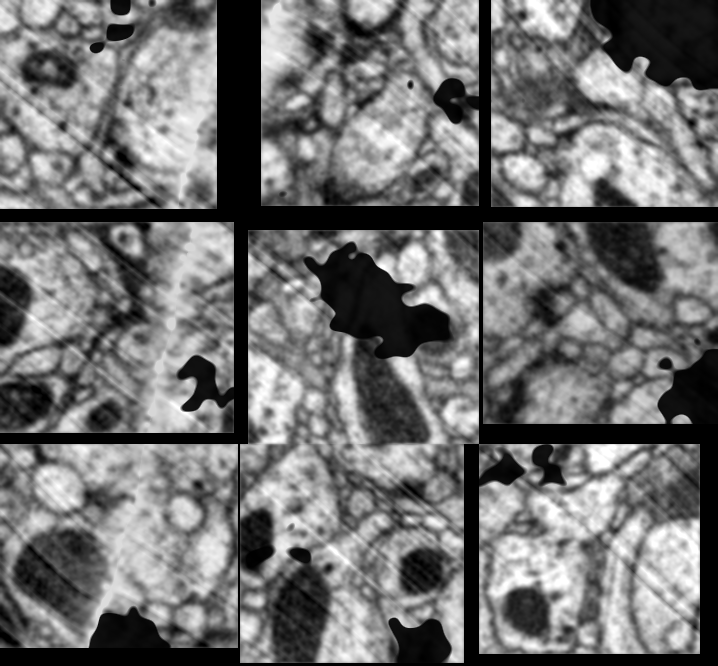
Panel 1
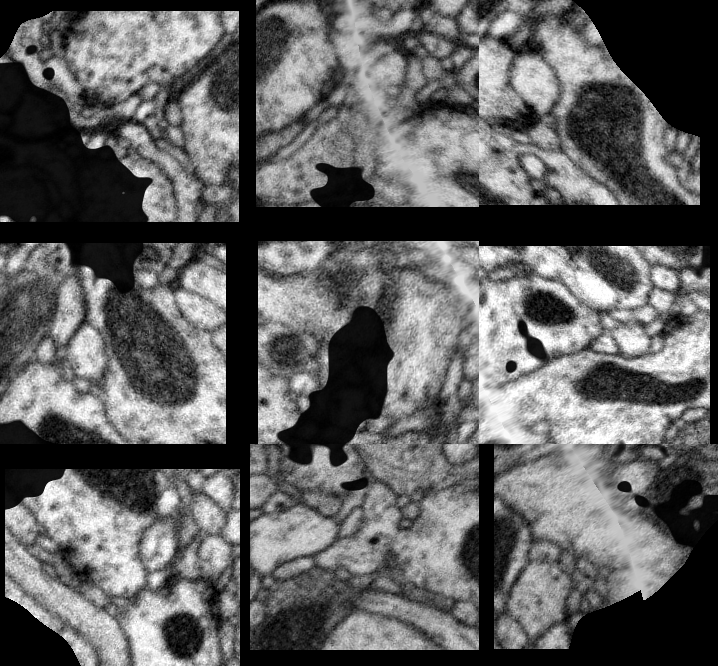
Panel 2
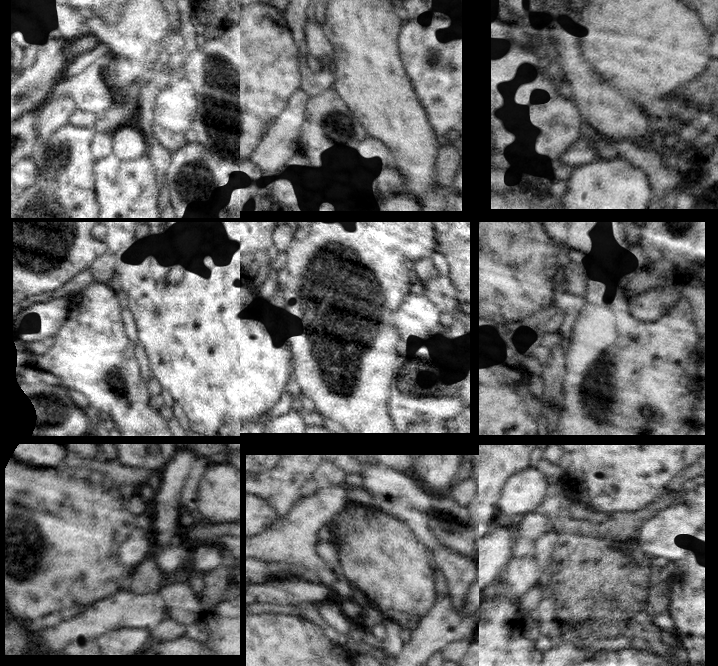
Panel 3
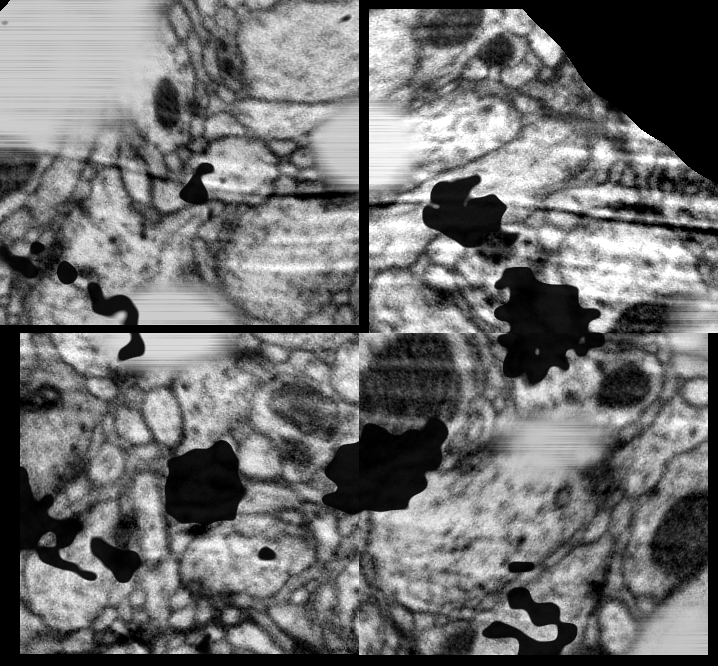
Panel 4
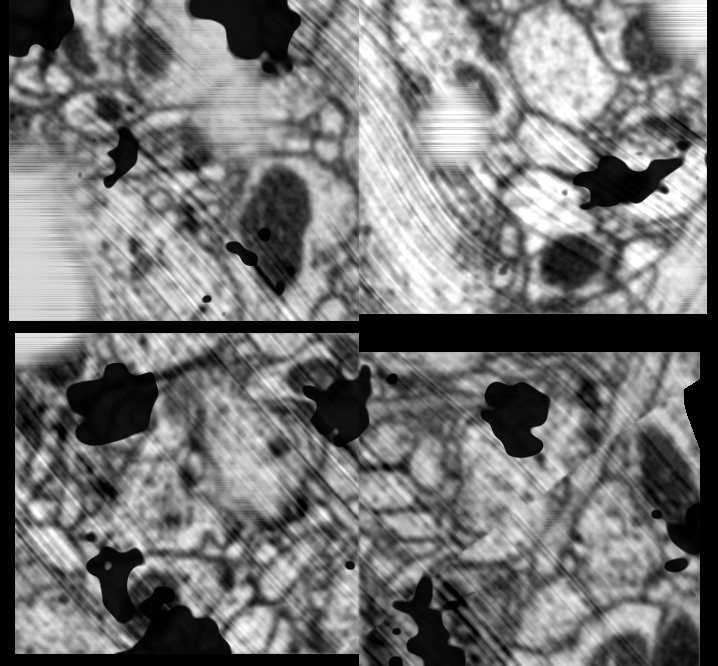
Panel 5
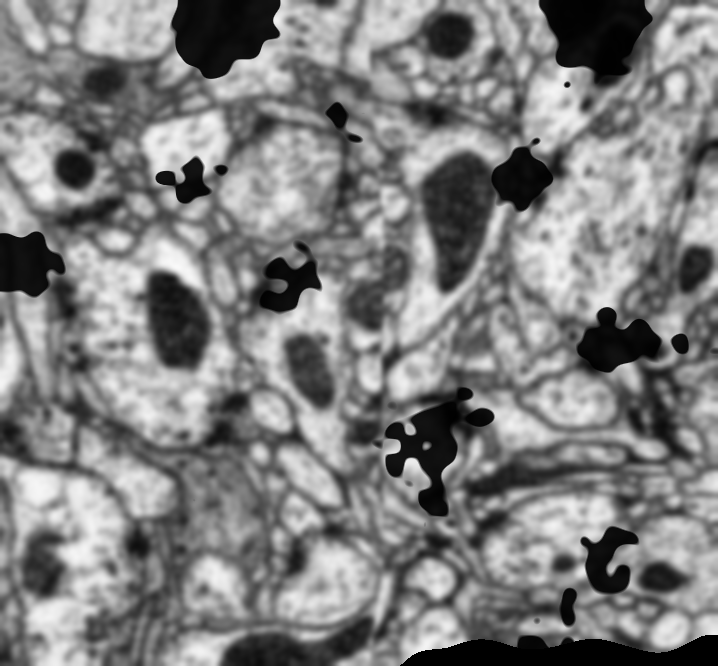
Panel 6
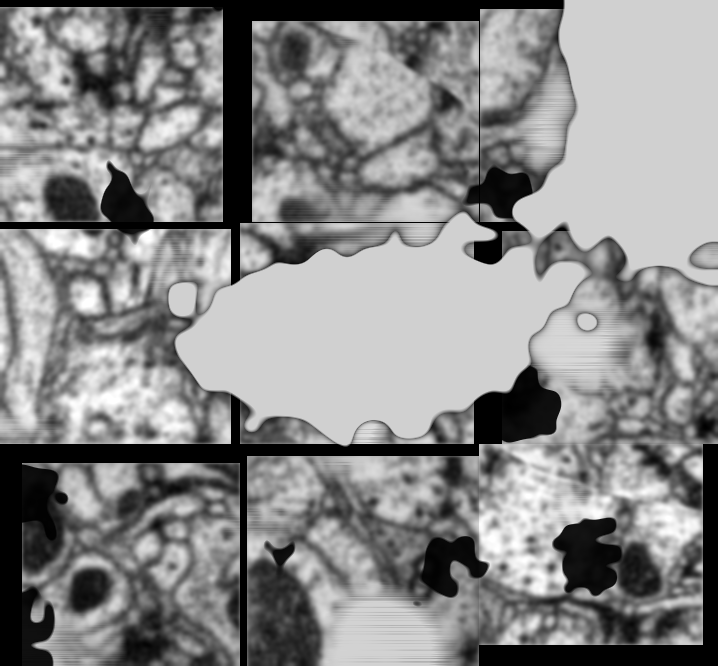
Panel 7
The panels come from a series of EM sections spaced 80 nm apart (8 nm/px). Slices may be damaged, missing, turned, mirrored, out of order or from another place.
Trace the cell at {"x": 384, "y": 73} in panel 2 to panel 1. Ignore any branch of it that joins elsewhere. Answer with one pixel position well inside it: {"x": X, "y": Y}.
{"x": 134, "y": 347}

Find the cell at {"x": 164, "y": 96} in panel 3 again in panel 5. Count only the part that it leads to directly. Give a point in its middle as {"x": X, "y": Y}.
{"x": 119, "y": 6}

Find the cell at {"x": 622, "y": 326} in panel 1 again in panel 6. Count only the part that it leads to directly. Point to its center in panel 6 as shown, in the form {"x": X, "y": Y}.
{"x": 223, "y": 283}

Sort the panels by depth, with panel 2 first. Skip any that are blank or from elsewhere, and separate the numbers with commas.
2, 1, 6, 3, 4, 7, 5

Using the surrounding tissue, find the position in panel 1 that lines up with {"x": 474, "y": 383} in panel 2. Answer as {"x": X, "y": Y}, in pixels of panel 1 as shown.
{"x": 378, "y": 503}

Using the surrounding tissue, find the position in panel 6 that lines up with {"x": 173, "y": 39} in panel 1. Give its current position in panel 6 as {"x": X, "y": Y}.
{"x": 553, "y": 584}

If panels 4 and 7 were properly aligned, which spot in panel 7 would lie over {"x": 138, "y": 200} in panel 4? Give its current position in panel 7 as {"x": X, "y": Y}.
{"x": 110, "y": 319}

